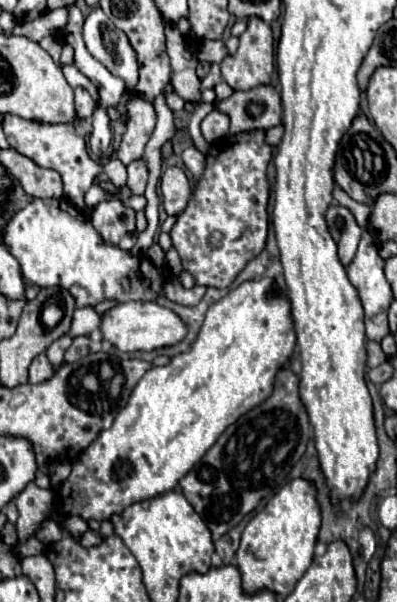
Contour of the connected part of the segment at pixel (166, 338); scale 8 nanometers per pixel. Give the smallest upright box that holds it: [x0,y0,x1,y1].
[101,301,187,351]

